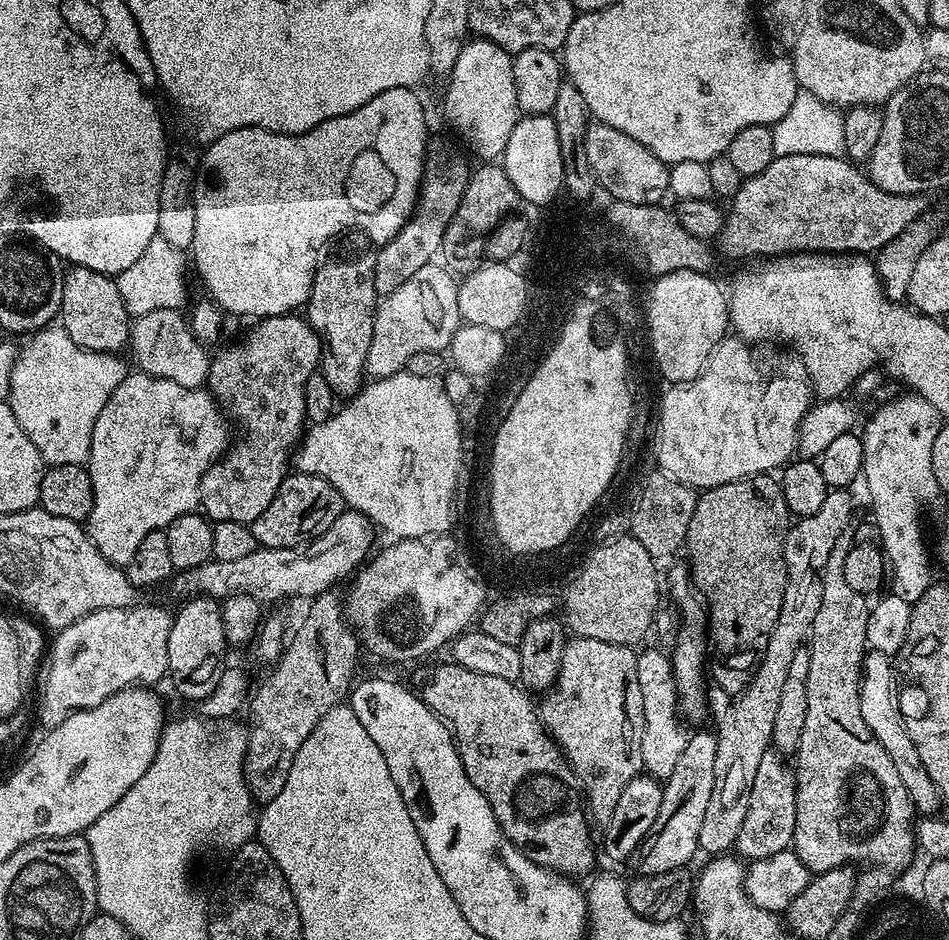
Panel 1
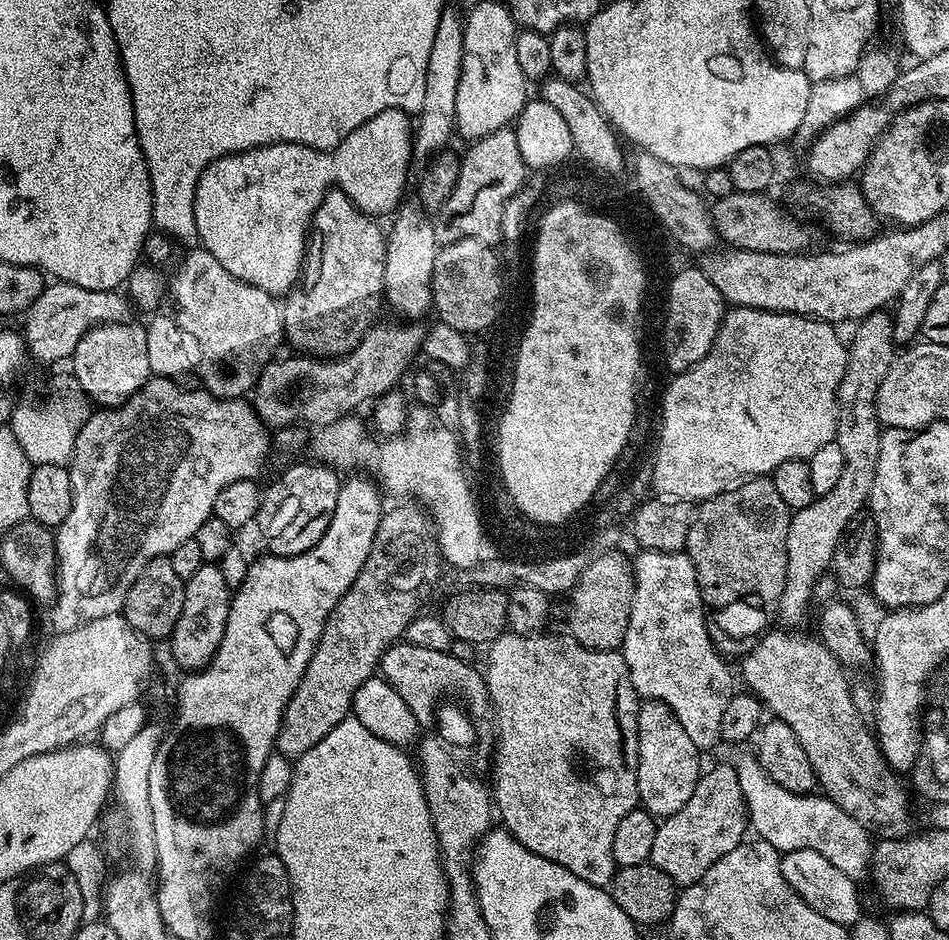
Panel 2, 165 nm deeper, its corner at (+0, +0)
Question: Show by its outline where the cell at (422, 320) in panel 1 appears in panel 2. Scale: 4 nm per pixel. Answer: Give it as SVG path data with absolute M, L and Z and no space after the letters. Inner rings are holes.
M396 322L400 324L377 323L368 329L368 333L344 356L335 358L317 358L307 354L292 354L289 360L277 359L262 369L254 389L254 407L260 419L269 429L290 428L293 426L323 426L333 424L343 416L353 415L364 403L375 401L397 387L400 375L408 368L408 363L421 351L424 332L416 322Z

